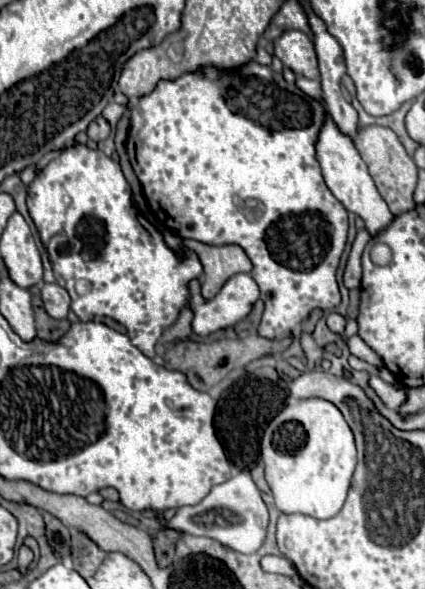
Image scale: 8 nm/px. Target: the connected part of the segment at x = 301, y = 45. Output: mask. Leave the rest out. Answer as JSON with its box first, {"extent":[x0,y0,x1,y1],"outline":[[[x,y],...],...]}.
{"extent":[275,31,319,79],"outline":[[[285,31],[275,41],[275,55],[295,75],[303,75],[307,79],[319,79],[315,47],[313,41],[303,31]]]}

